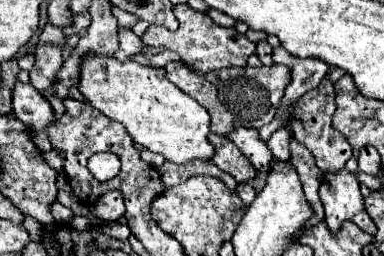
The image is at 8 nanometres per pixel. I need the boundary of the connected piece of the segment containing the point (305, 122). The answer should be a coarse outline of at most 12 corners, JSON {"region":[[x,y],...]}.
{"region":[[327,75],[299,99],[289,121],[323,173],[351,157],[331,125],[335,91]]}

